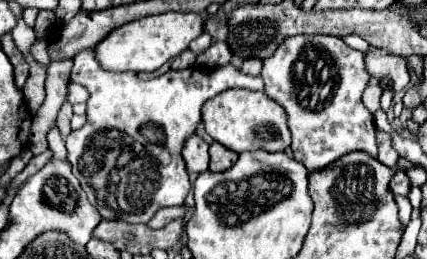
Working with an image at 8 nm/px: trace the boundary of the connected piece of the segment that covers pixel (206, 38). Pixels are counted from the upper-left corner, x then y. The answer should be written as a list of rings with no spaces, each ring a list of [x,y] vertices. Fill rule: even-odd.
[[[204,31],[200,37],[196,37],[196,39],[190,43],[190,49],[192,49],[196,55],[200,55],[200,53],[204,53],[204,51],[210,47],[210,43],[212,43],[212,37]]]

